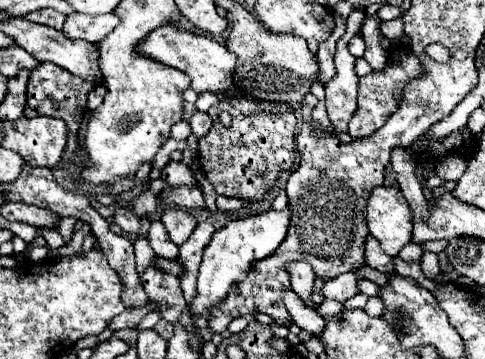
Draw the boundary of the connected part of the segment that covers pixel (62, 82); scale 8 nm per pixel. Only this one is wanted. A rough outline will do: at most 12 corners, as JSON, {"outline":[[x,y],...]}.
{"outline":[[40,62],[30,72],[26,118],[68,124],[62,162],[78,154],[92,84]]}

